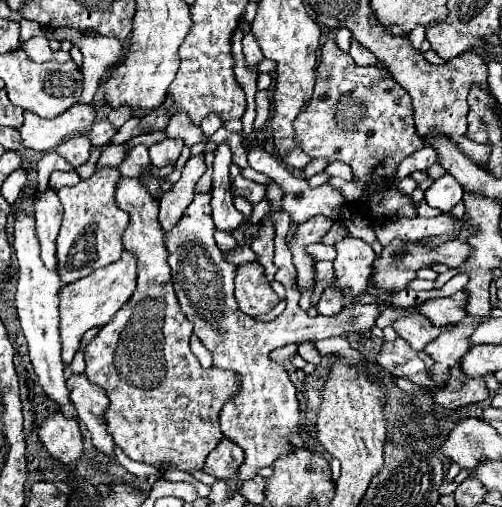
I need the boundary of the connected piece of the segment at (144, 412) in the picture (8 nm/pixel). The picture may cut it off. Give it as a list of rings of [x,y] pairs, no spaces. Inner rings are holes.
[[[121,178],[117,186],[117,204],[129,212],[131,222],[123,232],[125,250],[137,254],[137,288],[129,302],[113,316],[109,324],[85,348],[85,376],[89,382],[101,386],[109,396],[109,410],[105,420],[115,444],[135,462],[143,464],[169,464],[173,470],[195,472],[203,470],[205,458],[223,437],[220,413],[223,400],[233,398],[241,386],[241,376],[233,370],[205,370],[189,348],[193,324],[183,316],[171,284],[171,268],[167,264],[165,232],[159,226],[159,202],[151,198],[149,190],[139,178]]]

